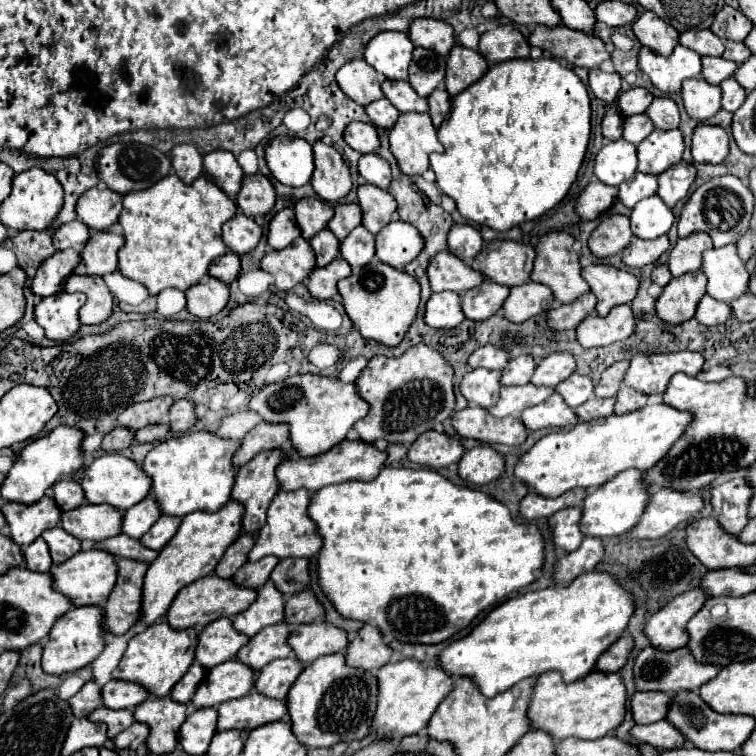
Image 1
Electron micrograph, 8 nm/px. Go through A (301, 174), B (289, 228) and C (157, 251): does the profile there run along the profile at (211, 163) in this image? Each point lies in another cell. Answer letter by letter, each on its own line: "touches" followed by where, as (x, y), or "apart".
A: apart
B: apart
C: touches (219, 186)

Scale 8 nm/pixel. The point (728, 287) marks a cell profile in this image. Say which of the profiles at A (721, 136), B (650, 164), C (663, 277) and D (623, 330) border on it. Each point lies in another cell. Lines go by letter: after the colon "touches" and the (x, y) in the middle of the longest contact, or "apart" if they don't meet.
A: apart
B: apart
C: apart
D: apart

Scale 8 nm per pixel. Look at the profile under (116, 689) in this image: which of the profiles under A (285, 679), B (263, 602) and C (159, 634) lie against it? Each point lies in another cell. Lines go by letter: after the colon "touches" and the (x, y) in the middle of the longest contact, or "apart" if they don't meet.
A: apart
B: apart
C: touches (133, 683)

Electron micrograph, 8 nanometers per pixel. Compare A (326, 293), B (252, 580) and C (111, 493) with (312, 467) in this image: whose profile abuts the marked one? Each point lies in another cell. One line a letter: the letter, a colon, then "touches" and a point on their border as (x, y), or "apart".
A: apart
B: apart
C: apart

